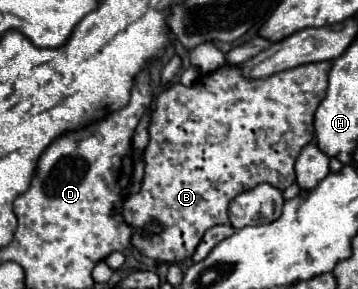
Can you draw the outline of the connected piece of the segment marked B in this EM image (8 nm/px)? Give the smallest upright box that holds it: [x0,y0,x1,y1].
[122,62,330,264]

